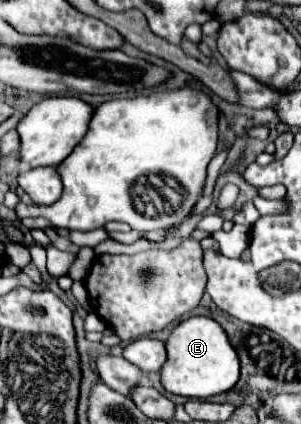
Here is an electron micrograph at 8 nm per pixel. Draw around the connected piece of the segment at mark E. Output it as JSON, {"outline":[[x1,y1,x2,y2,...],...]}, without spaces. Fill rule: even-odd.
{"outline":[[190,317,174,327,170,337,166,339,168,359,160,369,162,385,168,393,190,397,190,399,206,399,218,393,230,391,240,379,240,361,234,347,230,347,230,339,226,331,216,325,210,317]]}

